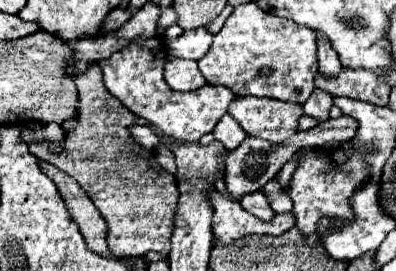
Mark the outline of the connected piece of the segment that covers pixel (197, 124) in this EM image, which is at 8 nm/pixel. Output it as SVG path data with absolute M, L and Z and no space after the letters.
M156 37L146 41L144 47L126 47L99 62L104 85L114 97L120 99L126 109L144 117L152 127L162 131L164 137L182 143L196 143L202 135L212 133L214 125L226 113L230 101L234 99L234 93L226 87L214 85L204 85L190 93L172 91L162 77L166 57L166 47Z

